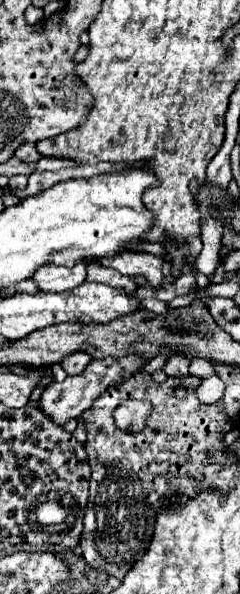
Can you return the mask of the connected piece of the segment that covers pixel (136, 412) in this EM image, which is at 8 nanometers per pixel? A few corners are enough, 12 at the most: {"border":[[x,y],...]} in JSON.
{"border":[[123,401],[113,419],[121,431],[139,433],[151,413],[149,401]]}

